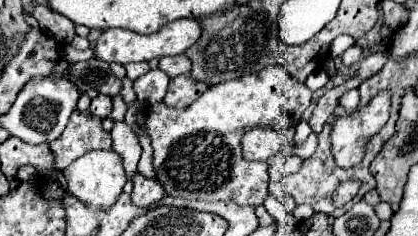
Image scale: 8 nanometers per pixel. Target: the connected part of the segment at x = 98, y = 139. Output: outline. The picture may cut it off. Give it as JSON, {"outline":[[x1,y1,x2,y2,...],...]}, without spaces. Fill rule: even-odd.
{"outline":[[75,111,65,127,63,135,49,145,55,155,55,169,63,171,77,157,91,149,109,149,110,133,101,129,101,119,89,115,89,111]]}

